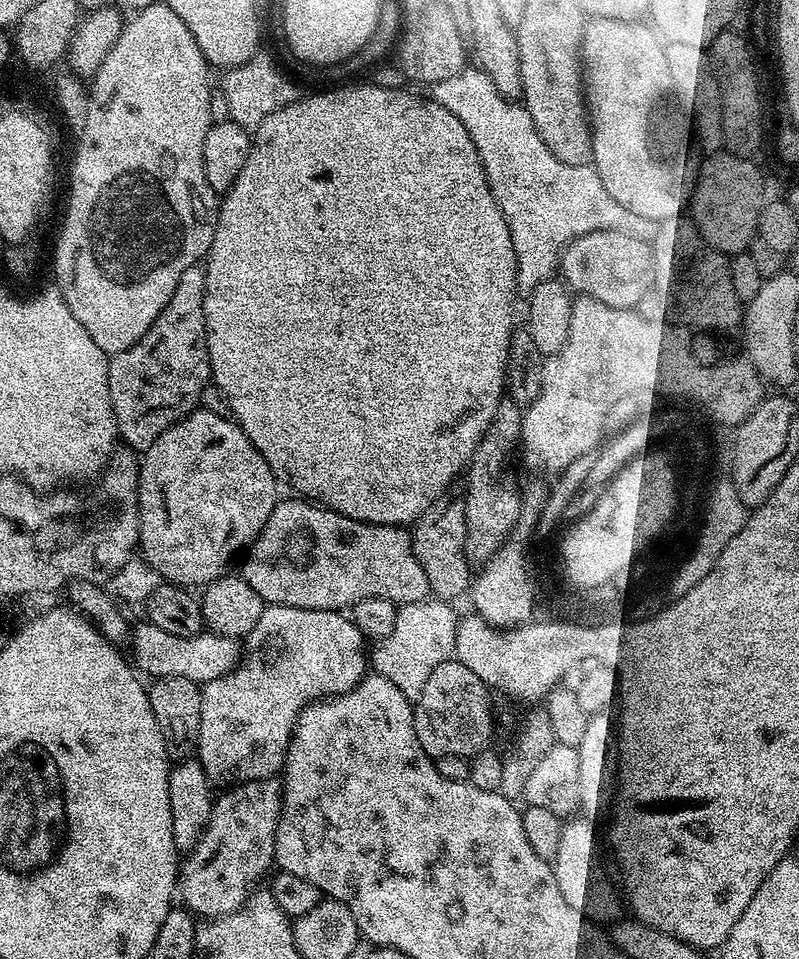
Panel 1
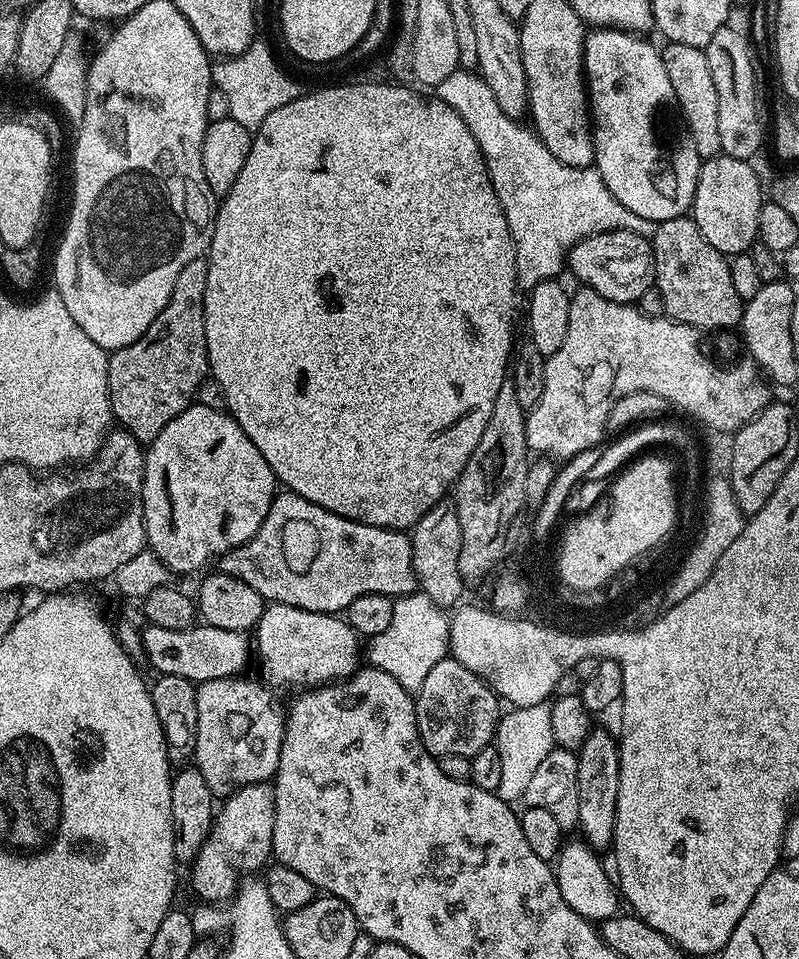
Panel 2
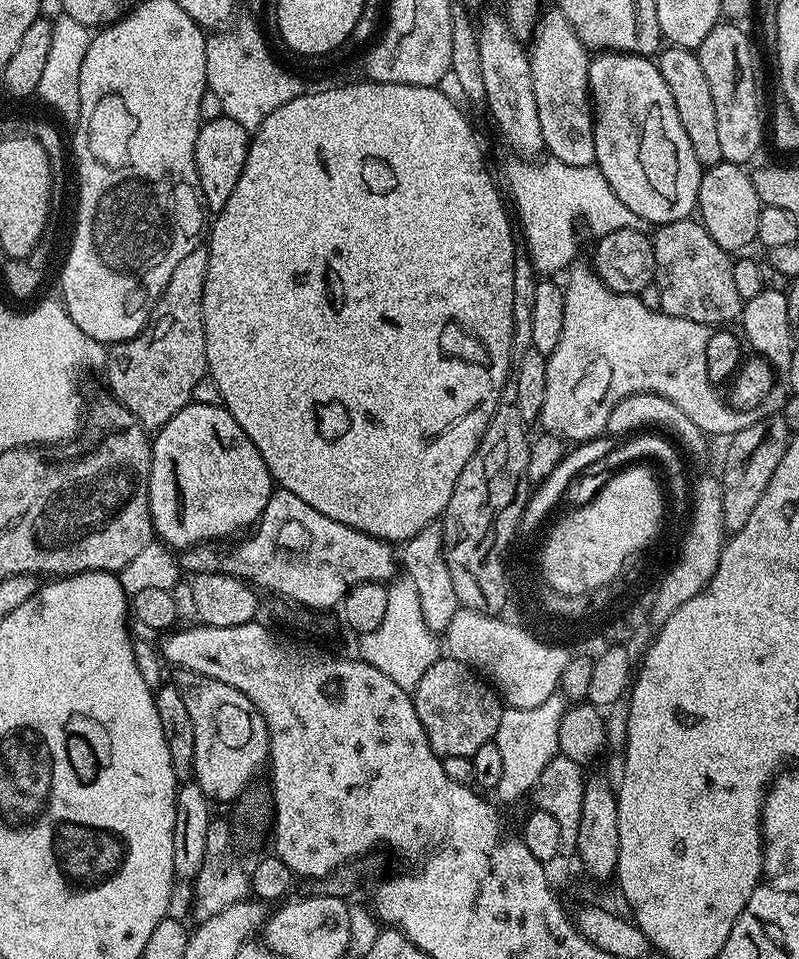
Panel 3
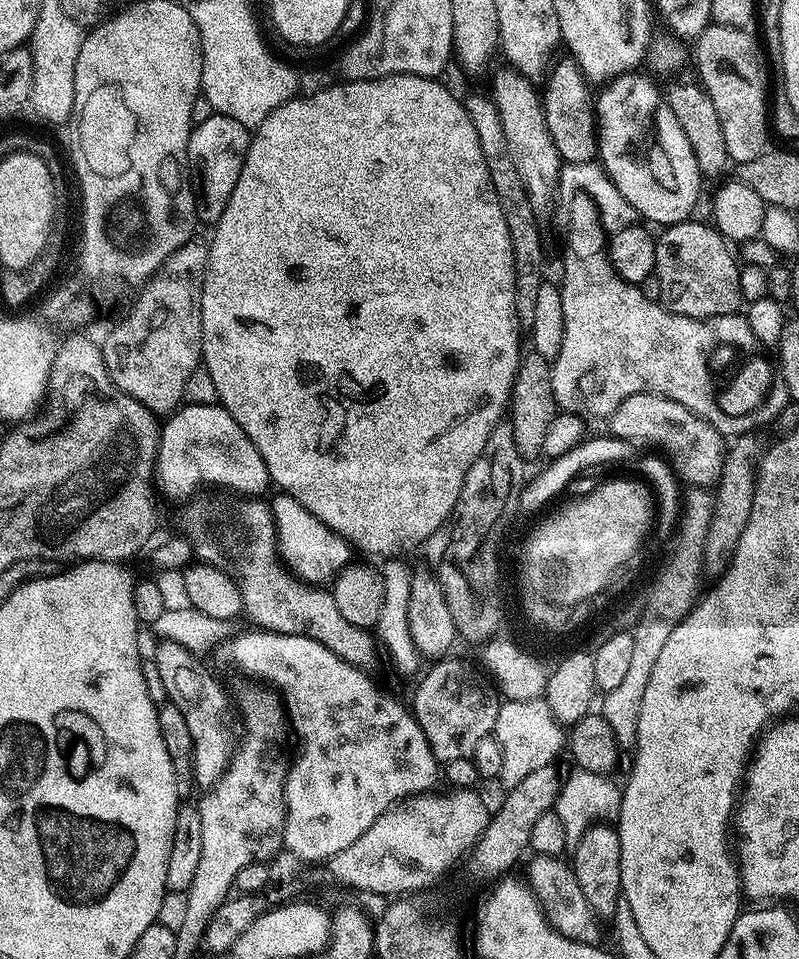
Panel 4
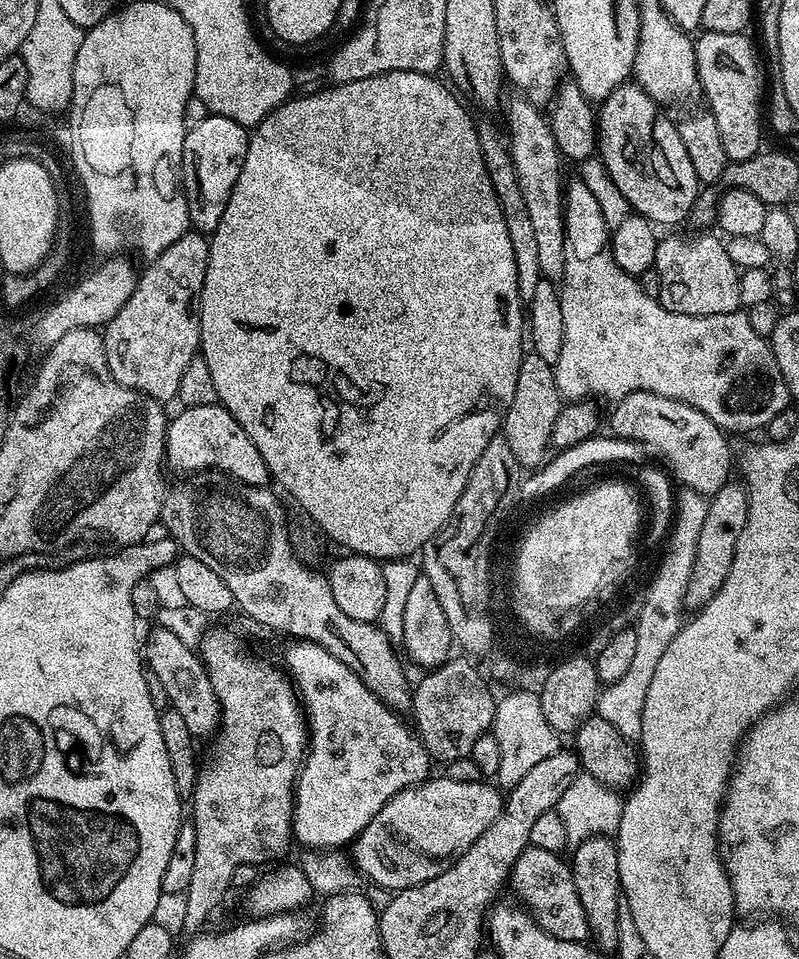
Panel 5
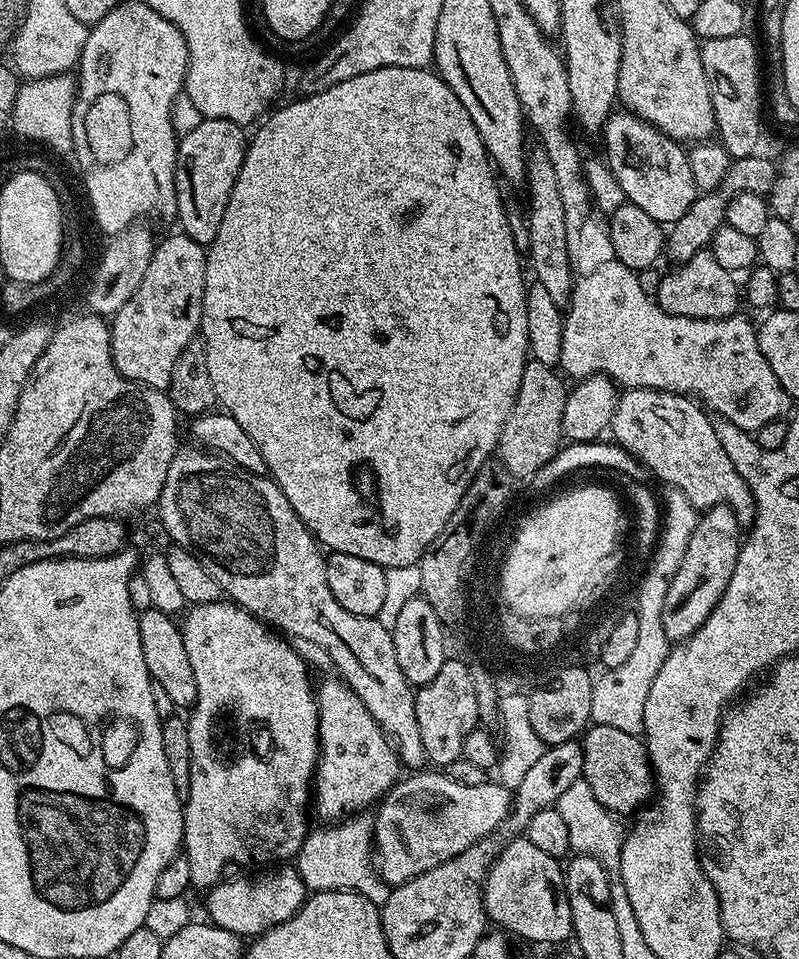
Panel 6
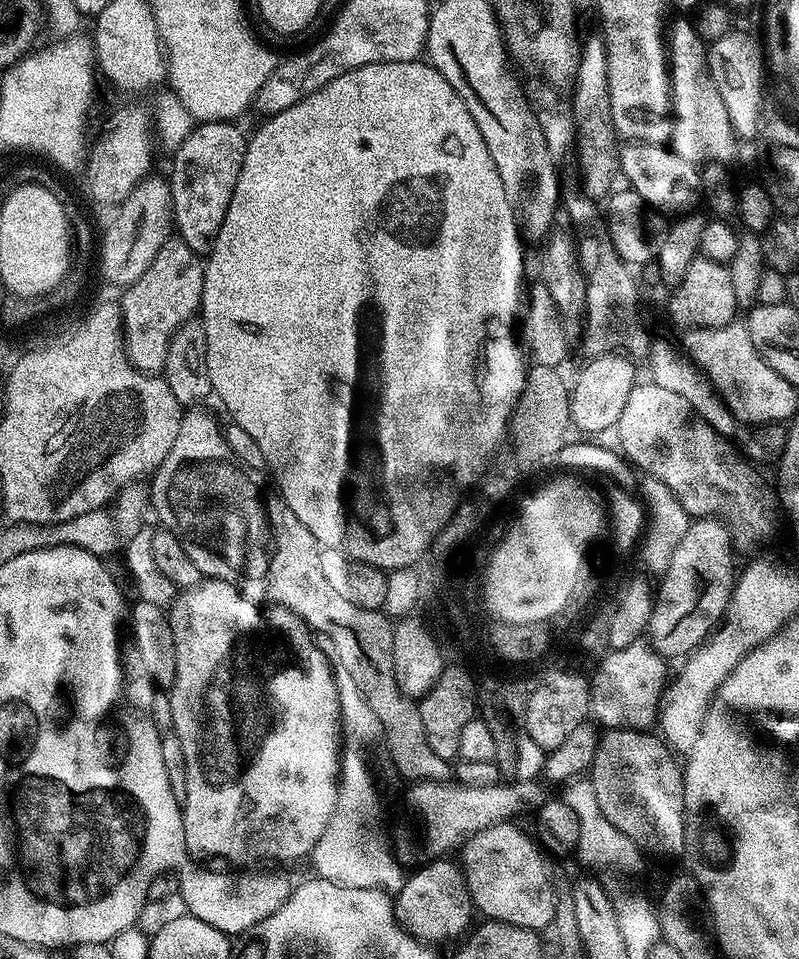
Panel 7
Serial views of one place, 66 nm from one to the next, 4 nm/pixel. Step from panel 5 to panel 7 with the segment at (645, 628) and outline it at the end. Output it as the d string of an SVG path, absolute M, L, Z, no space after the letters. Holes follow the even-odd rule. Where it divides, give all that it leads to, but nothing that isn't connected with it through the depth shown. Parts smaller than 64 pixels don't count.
M637 642L609 651L591 674L591 719L605 729L629 728L635 732L651 729L657 723L660 697L669 675L664 664L667 664L665 657L648 642Z

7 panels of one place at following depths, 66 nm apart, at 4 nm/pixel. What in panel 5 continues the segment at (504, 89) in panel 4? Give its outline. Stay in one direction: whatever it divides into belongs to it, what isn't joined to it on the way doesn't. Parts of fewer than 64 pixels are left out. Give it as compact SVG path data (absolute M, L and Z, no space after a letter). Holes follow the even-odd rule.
M519 94L512 97L503 105L504 120L508 123L507 146L511 151L514 170L517 172L518 186L521 187L523 201L526 202L527 213L530 214L532 229L534 229L536 245L539 253L539 265L541 277L553 282L559 281L564 275L564 263L566 262L566 242L564 241L564 188L562 180L560 184L560 164L562 157L556 139L552 133L552 125L549 119L540 114L541 109L529 102L527 98Z

